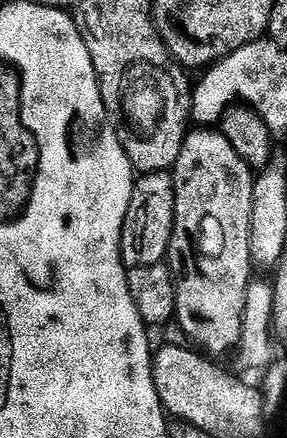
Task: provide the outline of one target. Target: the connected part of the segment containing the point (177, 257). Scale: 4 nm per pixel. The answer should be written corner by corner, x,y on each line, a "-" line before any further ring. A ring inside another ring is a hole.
192,130
186,139
177,158
174,167
171,169
172,181
174,182
174,230
170,238
170,246
166,263
172,271
172,281
176,283
176,315
175,323
180,323
180,328
189,336
191,343
199,351
212,358
221,358
228,351
235,349
239,345
243,335
245,312
248,304
248,288
254,280
254,265
252,263
252,251
250,250
250,226
252,225
252,207
254,206
254,172
248,167
242,158
238,158
238,150
230,146
230,142
225,138
223,132
219,130

